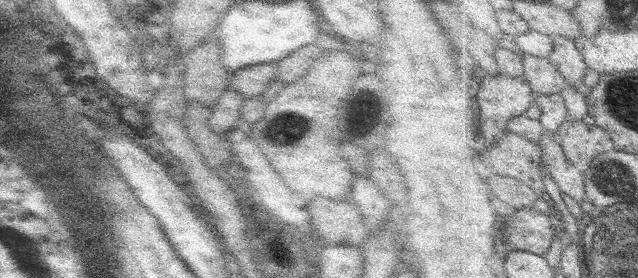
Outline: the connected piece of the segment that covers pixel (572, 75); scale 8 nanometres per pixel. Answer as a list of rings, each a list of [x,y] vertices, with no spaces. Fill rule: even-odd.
[[[556,38],[557,49],[549,60],[565,75],[569,81],[569,86],[577,87],[584,93],[589,93],[590,88],[586,86],[586,75],[588,75],[589,65],[582,55],[577,42],[574,39]]]

